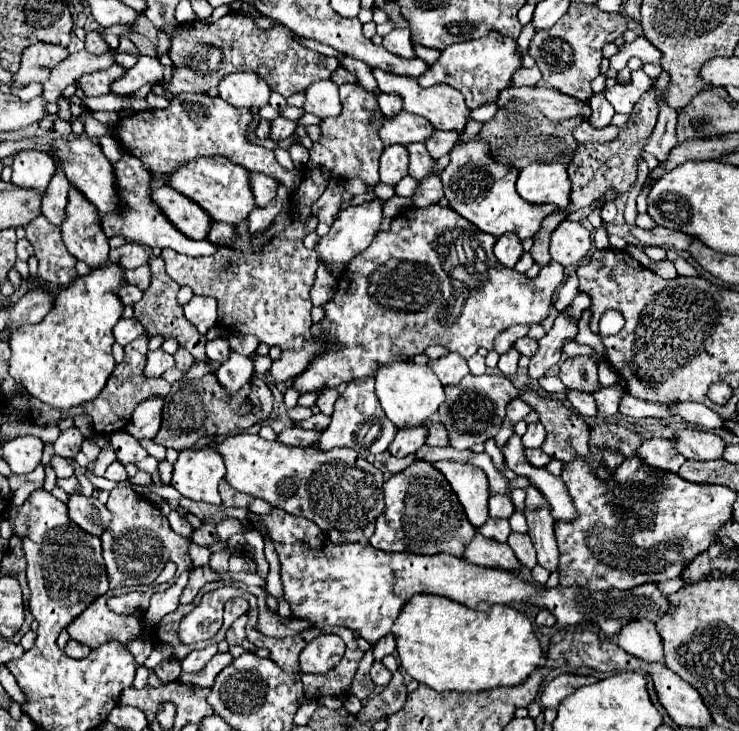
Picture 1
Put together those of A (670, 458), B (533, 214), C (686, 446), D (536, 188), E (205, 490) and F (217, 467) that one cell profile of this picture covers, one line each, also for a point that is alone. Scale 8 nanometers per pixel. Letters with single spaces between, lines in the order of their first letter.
A
B
C
D
E F

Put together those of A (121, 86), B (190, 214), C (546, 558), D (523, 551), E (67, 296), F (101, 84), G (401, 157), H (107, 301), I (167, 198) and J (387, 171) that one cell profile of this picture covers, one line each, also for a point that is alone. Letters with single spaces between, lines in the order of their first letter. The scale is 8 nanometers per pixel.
A
B I
C
D
E H
F
G J

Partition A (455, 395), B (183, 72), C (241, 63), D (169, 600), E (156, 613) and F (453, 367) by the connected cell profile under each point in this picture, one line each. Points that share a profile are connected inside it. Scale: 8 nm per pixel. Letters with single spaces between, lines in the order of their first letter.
A
B C
D E
F

